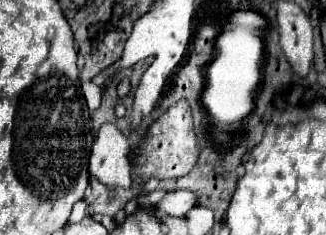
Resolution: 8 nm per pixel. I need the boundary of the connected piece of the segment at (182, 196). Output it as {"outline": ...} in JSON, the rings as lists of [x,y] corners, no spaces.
{"outline":[[[179,190],[167,194],[159,204],[155,204],[155,210],[169,216],[185,216],[195,206],[197,206],[197,194],[189,190]]]}

